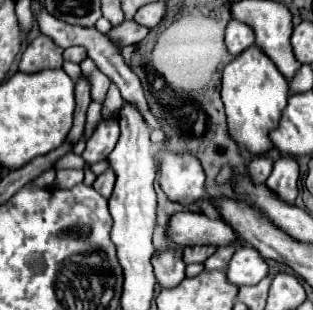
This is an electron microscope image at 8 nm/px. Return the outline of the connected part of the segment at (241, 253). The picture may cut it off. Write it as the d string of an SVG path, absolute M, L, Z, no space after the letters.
M243 246L241 250L237 250L237 254L233 254L227 268L227 278L235 286L257 284L267 274L269 274L269 266L253 246Z

